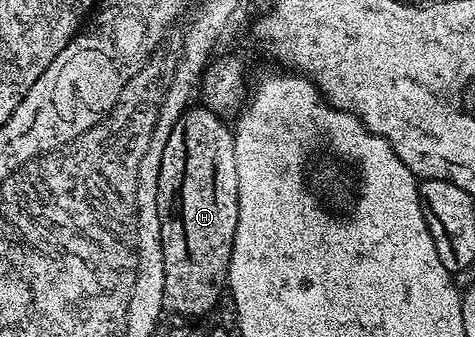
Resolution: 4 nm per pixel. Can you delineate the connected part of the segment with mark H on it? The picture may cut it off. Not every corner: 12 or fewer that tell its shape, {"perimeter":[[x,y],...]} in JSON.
{"perimeter":[[176,119],[156,187],[165,308],[213,314],[238,222],[234,131]]}

